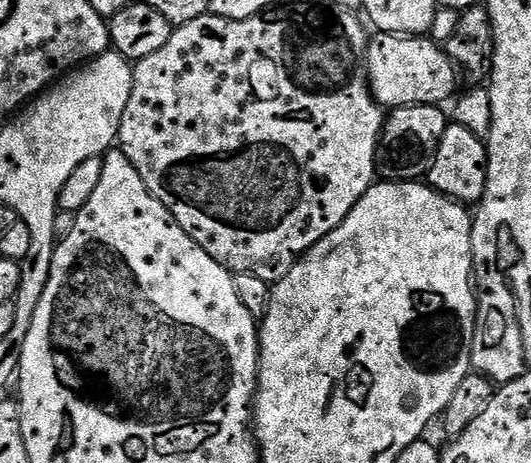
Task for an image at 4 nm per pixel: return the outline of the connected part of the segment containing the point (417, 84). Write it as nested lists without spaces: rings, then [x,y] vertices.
[[[377,33],[368,43],[368,84],[372,87],[372,97],[384,108],[397,106],[440,106],[448,97],[457,93],[458,71],[448,59],[443,45],[428,36],[405,36],[403,34]]]

